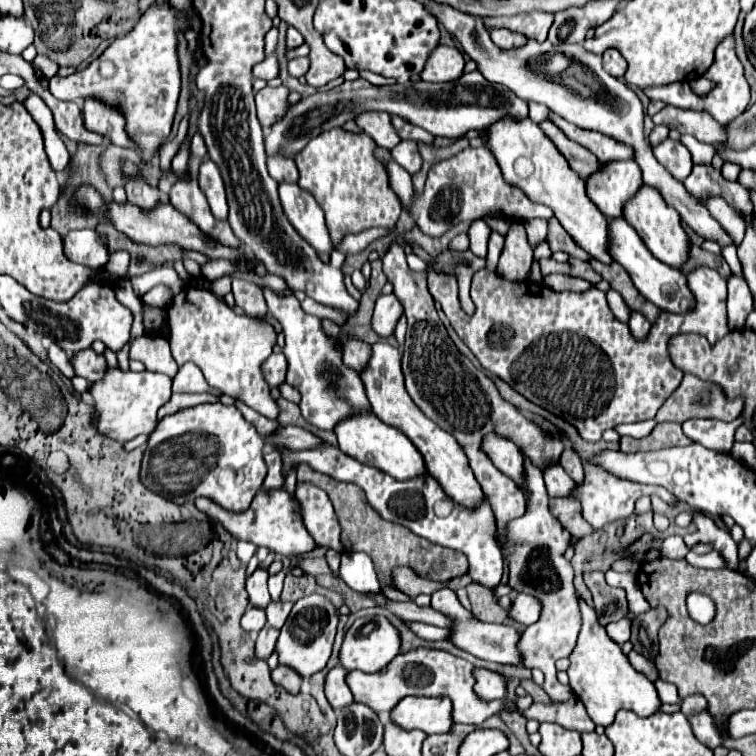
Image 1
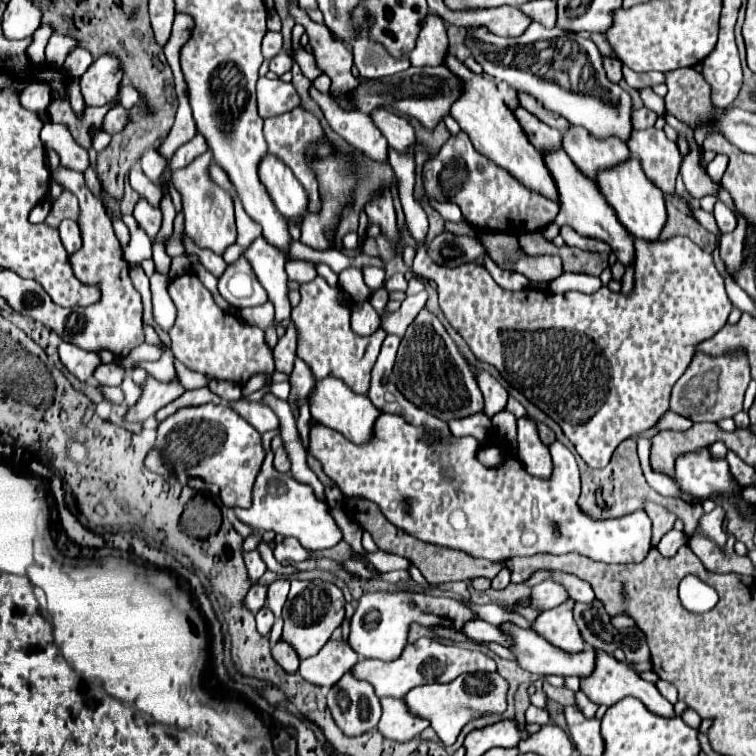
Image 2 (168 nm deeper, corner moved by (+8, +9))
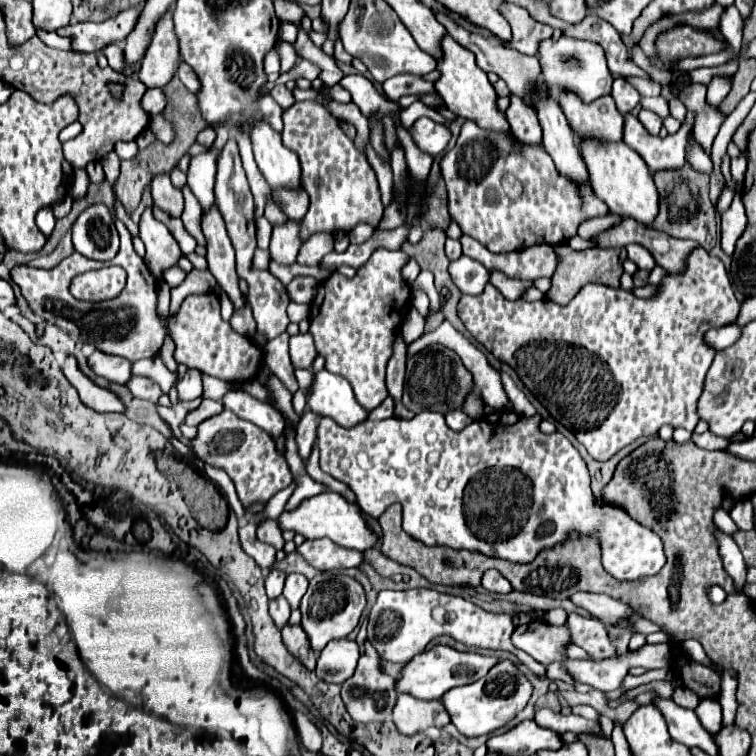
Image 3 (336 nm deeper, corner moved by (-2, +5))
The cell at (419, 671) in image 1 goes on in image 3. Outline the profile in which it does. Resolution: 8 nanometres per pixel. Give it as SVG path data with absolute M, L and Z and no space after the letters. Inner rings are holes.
M435 646L419 656L415 656L403 670L403 678L397 680L397 690L399 692L409 692L415 694L417 698L441 698L445 692L453 688L453 676L485 676L493 664L499 660L493 656L481 656L475 652L459 652L449 646Z

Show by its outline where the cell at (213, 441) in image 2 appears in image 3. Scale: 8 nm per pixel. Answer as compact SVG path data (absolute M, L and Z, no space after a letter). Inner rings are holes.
M223 410L221 414L215 414L199 424L199 436L191 440L191 452L201 462L229 474L243 506L251 506L253 502L269 502L271 496L293 482L293 474L285 462L285 456L277 450L275 440L259 426L237 418L231 410Z

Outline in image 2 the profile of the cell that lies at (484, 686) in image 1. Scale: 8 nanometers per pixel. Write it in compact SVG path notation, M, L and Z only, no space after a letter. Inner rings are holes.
M475 672L475 674L461 674L449 684L425 684L409 690L403 698L405 706L409 708L411 714L425 718L431 722L431 728L437 732L441 742L445 746L451 746L461 732L461 728L481 716L483 712L503 712L505 710L505 692L507 692L507 682L497 674L487 674L487 672Z

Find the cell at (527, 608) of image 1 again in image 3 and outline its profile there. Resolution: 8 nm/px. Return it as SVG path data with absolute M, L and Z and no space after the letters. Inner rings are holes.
M579 592L571 596L571 602L583 610L587 610L591 616L599 618L603 624L617 626L621 620L631 620L635 618L635 610L611 596L605 594L589 594L589 592Z

